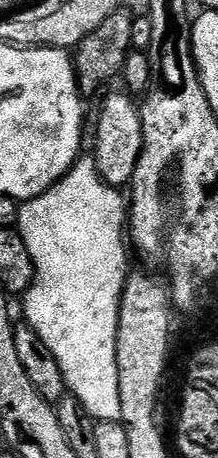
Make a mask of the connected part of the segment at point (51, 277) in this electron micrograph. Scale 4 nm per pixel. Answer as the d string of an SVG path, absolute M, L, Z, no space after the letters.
M80 156L73 164L73 168L69 168L67 175L57 184L53 184L53 188L49 188L41 196L20 205L17 223L19 235L25 240L25 244L29 248L29 256L33 256L33 264L35 265L35 279L31 282L31 287L27 289L26 295L22 299L22 302L24 301L23 310L27 313L26 325L33 327L37 336L41 336L41 340L45 340L49 352L53 352L53 356L57 356L57 364L61 364L61 372L67 381L68 391L74 398L81 400L81 404L85 404L87 411L100 422L117 422L121 416L121 392L119 391L119 373L117 372L117 328L119 327L119 305L121 304L123 287L126 286L129 277L129 269L127 270L129 246L125 241L125 223L129 218L129 210L125 205L124 195L122 198L119 194L122 193L116 187L110 186L99 175L94 157Z

